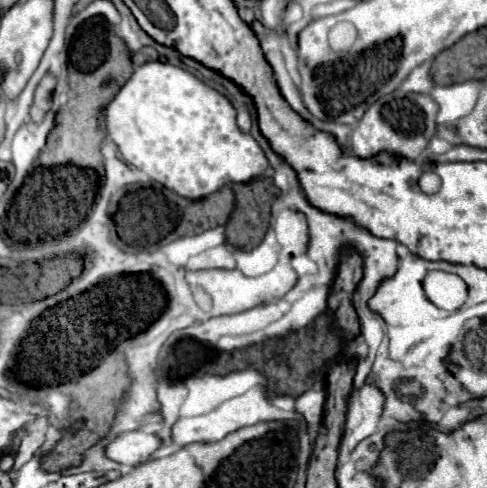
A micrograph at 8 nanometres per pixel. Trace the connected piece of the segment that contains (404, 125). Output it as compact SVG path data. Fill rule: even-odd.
M396 89L394 93L384 95L382 99L372 103L372 107L368 107L364 117L352 131L352 151L362 159L374 157L380 151L390 151L414 161L436 133L436 113L438 105L428 95L406 93L402 89ZM412 117L414 117L414 129L412 129Z

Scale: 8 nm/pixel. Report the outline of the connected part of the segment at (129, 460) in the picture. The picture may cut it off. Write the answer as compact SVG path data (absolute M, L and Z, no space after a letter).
M128 431L118 435L112 443L106 445L106 457L116 463L138 465L150 459L150 455L160 447L160 439L156 435L144 431Z

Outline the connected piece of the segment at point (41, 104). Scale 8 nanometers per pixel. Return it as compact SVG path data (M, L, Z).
M50 73L44 75L44 79L38 83L36 95L34 95L34 105L32 105L32 119L34 121L42 121L42 117L50 109L54 87L56 87L56 77Z

